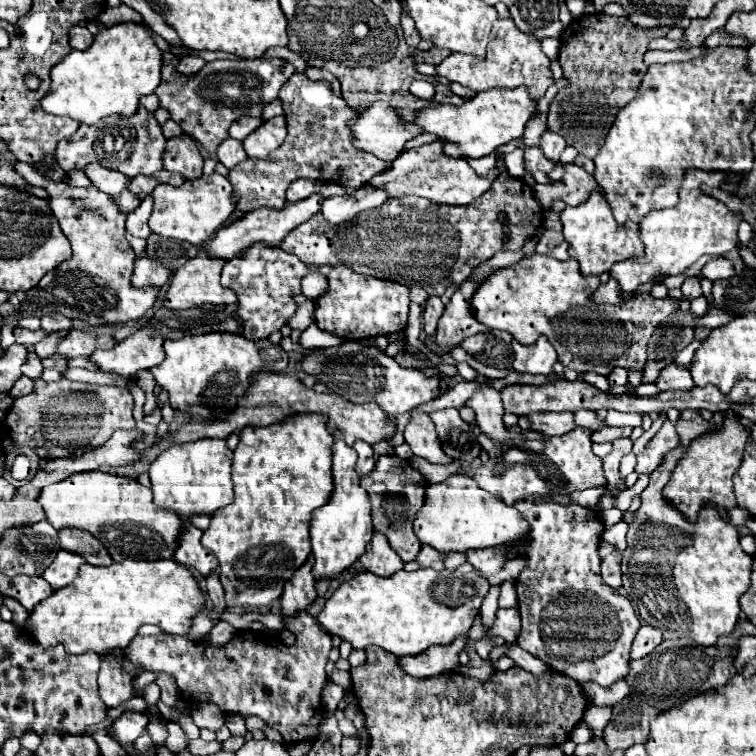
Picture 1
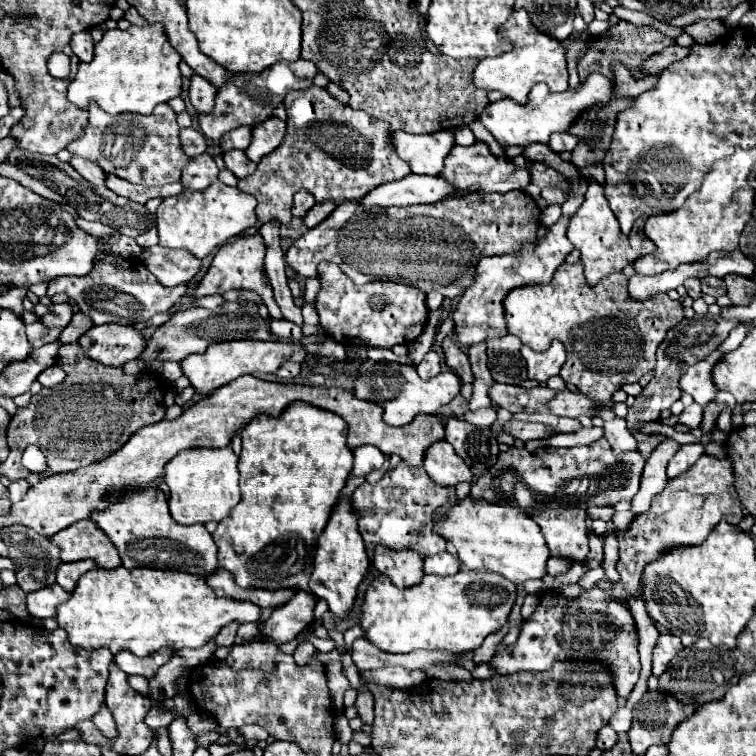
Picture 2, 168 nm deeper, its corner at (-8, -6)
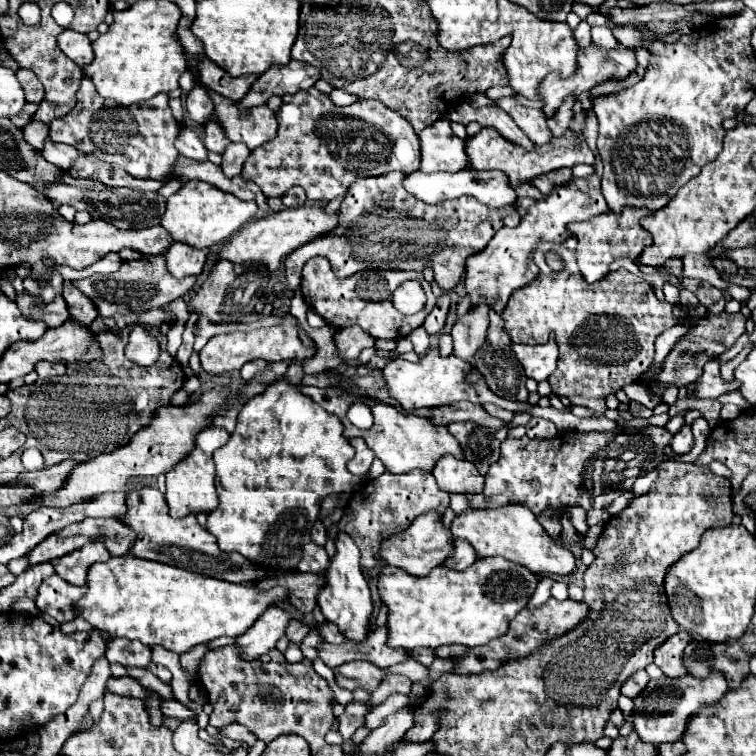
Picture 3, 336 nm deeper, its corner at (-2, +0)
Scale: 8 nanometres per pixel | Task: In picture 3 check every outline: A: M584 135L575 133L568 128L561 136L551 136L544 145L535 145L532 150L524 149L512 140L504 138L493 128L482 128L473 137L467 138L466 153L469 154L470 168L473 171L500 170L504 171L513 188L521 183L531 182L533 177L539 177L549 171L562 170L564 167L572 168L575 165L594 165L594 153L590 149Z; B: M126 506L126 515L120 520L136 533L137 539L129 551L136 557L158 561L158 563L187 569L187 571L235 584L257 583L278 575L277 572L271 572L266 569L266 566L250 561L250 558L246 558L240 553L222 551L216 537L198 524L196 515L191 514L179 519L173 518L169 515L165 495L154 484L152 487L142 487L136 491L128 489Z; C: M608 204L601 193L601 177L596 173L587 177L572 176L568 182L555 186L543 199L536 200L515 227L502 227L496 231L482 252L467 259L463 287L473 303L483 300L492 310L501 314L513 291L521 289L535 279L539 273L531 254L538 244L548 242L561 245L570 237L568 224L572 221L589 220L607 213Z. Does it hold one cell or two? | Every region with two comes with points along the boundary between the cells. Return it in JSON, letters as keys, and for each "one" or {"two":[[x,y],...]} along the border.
{"A":"one","B":"one","C":"one"}

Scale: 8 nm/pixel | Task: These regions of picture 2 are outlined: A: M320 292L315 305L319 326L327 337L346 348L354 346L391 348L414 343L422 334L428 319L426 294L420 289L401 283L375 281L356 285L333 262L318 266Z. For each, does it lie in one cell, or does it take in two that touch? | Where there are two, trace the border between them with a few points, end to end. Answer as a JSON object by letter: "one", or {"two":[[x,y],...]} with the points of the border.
{"A":"one"}

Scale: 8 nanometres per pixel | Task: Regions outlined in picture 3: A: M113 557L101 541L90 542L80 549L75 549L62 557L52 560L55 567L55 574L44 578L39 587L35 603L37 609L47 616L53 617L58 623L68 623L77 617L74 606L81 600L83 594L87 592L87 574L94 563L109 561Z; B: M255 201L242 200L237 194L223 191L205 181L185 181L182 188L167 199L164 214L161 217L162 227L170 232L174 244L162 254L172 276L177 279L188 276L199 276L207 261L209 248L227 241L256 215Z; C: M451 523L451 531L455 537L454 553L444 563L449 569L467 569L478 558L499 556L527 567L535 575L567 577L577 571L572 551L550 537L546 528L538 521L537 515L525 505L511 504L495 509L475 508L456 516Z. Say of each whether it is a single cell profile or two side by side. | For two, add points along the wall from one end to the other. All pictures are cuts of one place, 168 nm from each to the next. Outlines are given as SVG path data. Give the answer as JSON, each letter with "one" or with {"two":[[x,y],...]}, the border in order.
{"A":{"two":[[55,574],[59,574],[72,584],[86,584]]},"B":{"two":[[175,242],[181,241],[198,248],[208,248]]},"C":{"two":[[455,538],[464,538],[479,557]]}}

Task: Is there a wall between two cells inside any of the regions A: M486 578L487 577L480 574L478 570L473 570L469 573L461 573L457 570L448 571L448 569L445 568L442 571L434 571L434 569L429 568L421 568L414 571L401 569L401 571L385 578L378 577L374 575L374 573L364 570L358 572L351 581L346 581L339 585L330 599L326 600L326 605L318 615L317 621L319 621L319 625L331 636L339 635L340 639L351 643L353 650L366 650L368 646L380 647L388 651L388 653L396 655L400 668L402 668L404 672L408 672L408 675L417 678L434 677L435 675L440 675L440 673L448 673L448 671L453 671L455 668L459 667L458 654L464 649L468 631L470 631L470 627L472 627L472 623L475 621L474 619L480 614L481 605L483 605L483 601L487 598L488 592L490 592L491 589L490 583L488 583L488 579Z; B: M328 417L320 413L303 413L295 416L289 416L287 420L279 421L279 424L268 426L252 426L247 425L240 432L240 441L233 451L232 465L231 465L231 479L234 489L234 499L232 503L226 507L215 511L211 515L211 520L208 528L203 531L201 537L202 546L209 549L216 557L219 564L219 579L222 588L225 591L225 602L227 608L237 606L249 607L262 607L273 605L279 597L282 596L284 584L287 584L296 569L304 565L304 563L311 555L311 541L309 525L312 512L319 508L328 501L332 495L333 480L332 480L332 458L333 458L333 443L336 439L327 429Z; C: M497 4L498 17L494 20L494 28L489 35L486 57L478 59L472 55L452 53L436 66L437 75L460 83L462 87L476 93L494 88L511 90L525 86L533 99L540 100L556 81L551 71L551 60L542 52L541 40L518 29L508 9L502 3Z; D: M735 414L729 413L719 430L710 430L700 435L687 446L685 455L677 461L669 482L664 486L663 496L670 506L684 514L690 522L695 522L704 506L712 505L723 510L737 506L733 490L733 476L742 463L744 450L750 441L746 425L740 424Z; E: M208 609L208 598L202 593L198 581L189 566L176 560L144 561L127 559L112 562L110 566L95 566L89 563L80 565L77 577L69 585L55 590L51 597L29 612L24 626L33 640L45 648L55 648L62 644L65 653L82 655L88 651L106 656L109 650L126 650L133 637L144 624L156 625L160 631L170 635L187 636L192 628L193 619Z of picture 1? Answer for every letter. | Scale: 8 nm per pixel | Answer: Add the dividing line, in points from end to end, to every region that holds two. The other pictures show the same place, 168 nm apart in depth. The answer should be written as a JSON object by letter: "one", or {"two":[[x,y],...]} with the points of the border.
{"A":{"two":[[466,635],[461,634],[449,644],[434,645],[423,652],[398,658]]},"B":"one","C":"one","D":"one","E":"one"}

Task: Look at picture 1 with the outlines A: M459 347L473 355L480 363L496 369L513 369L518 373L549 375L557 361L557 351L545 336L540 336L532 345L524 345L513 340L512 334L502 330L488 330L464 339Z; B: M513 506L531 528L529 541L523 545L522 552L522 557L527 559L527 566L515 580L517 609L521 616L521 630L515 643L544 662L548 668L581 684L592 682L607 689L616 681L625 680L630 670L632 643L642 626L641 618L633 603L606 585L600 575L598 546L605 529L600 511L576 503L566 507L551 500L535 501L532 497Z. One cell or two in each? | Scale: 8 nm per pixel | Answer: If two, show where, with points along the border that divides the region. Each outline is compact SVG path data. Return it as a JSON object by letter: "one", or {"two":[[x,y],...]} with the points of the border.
{"A":{"two":[[513,340],[511,342],[514,355],[512,358],[512,368]]},"B":"one"}

